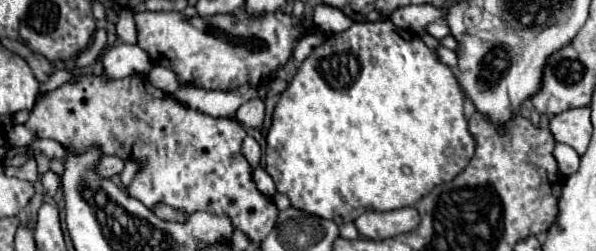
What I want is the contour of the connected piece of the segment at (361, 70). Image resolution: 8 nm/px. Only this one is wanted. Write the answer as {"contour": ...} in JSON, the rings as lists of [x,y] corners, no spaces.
{"contour":[[[390,20],[356,22],[352,24],[352,28],[340,34],[326,36],[326,42],[302,62],[286,92],[280,96],[272,114],[272,126],[266,136],[266,172],[272,176],[276,190],[280,194],[286,194],[294,208],[334,220],[338,226],[356,220],[364,210],[386,212],[394,208],[414,206],[422,196],[426,196],[426,192],[430,192],[430,188],[442,182],[450,182],[458,172],[462,172],[462,168],[466,168],[466,164],[470,162],[470,156],[474,156],[474,140],[470,140],[468,122],[464,118],[464,96],[462,88],[458,88],[456,76],[434,56],[430,48],[426,48],[418,34],[400,30]]]}

